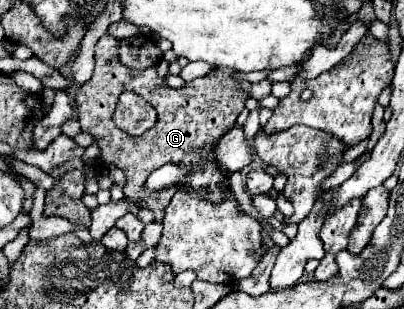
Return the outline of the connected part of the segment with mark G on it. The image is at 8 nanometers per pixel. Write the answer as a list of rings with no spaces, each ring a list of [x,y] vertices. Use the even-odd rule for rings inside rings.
[[[109,34],[99,38],[95,44],[95,72],[87,84],[77,88],[73,102],[77,108],[77,118],[81,124],[81,130],[91,134],[95,144],[99,146],[99,164],[105,162],[111,166],[117,166],[125,172],[127,182],[125,184],[125,198],[139,204],[139,208],[147,208],[155,214],[155,222],[163,220],[165,206],[169,204],[169,198],[183,188],[193,188],[195,192],[201,192],[203,198],[217,204],[223,198],[223,188],[229,186],[229,174],[221,168],[217,168],[209,156],[209,152],[215,148],[219,138],[227,134],[233,126],[241,110],[245,108],[247,94],[241,94],[237,90],[235,78],[229,74],[231,70],[211,70],[207,76],[201,76],[193,82],[187,82],[187,86],[175,90],[165,84],[163,78],[159,78],[157,68],[149,70],[129,70],[121,66],[117,60],[117,40]],[[121,92],[135,92],[143,94],[143,98],[157,110],[157,122],[151,130],[139,138],[133,138],[113,124],[112,115],[115,111]],[[165,164],[179,164],[179,166],[193,166],[193,174],[189,180],[185,180],[179,186],[173,186],[163,192],[147,192],[143,188],[143,182],[147,176],[165,166]]]

